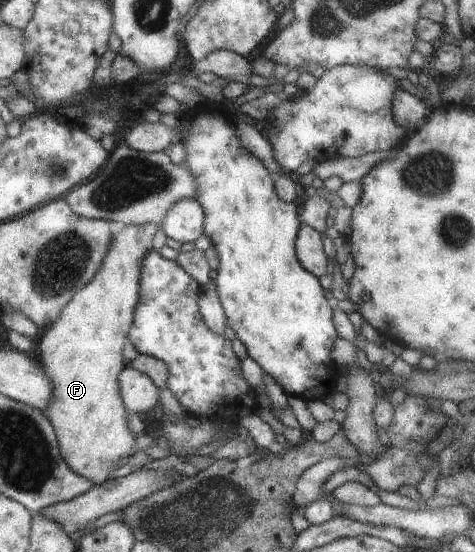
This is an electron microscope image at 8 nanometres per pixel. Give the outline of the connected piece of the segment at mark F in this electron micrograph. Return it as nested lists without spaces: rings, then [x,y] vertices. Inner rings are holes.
[[[157,222],[127,224],[111,236],[108,249],[96,274],[63,306],[58,318],[47,327],[39,345],[39,365],[52,384],[52,398],[44,413],[52,425],[58,452],[74,474],[79,474],[92,485],[109,480],[111,473],[127,460],[136,435],[128,428],[128,411],[123,407],[118,386],[118,375],[125,367],[123,346],[137,303],[140,261],[150,249],[153,234],[160,229]]]

